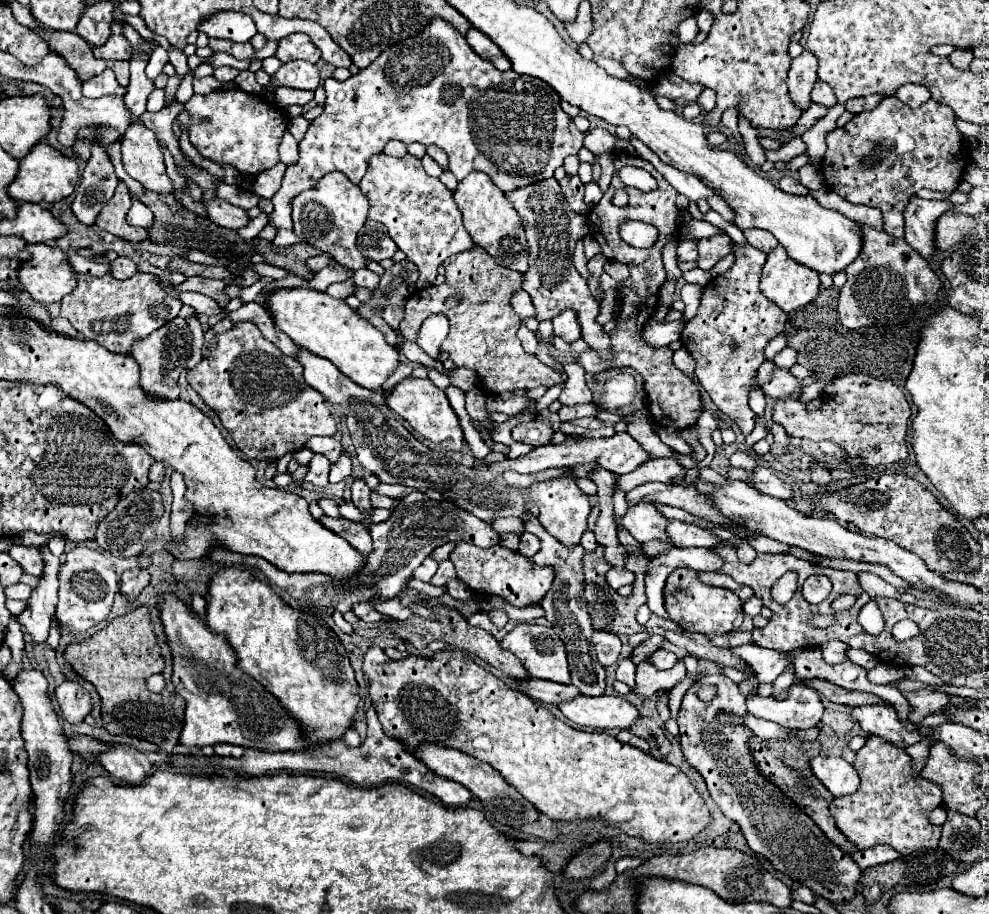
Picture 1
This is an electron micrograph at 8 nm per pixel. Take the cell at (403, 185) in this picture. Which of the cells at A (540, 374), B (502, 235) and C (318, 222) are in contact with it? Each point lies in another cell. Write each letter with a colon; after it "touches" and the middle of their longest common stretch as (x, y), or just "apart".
A: touches (458, 253)
B: touches (462, 218)
C: touches (367, 199)

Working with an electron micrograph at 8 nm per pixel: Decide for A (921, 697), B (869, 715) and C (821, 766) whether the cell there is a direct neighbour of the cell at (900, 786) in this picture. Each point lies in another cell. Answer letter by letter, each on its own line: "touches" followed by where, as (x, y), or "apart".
A: apart
B: touches (888, 741)
C: touches (859, 783)

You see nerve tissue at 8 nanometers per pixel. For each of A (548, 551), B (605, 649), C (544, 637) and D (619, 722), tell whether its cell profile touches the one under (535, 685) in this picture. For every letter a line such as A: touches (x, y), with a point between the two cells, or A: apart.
A: touches (576, 687)
B: apart
C: touches (549, 680)
D: touches (568, 700)

